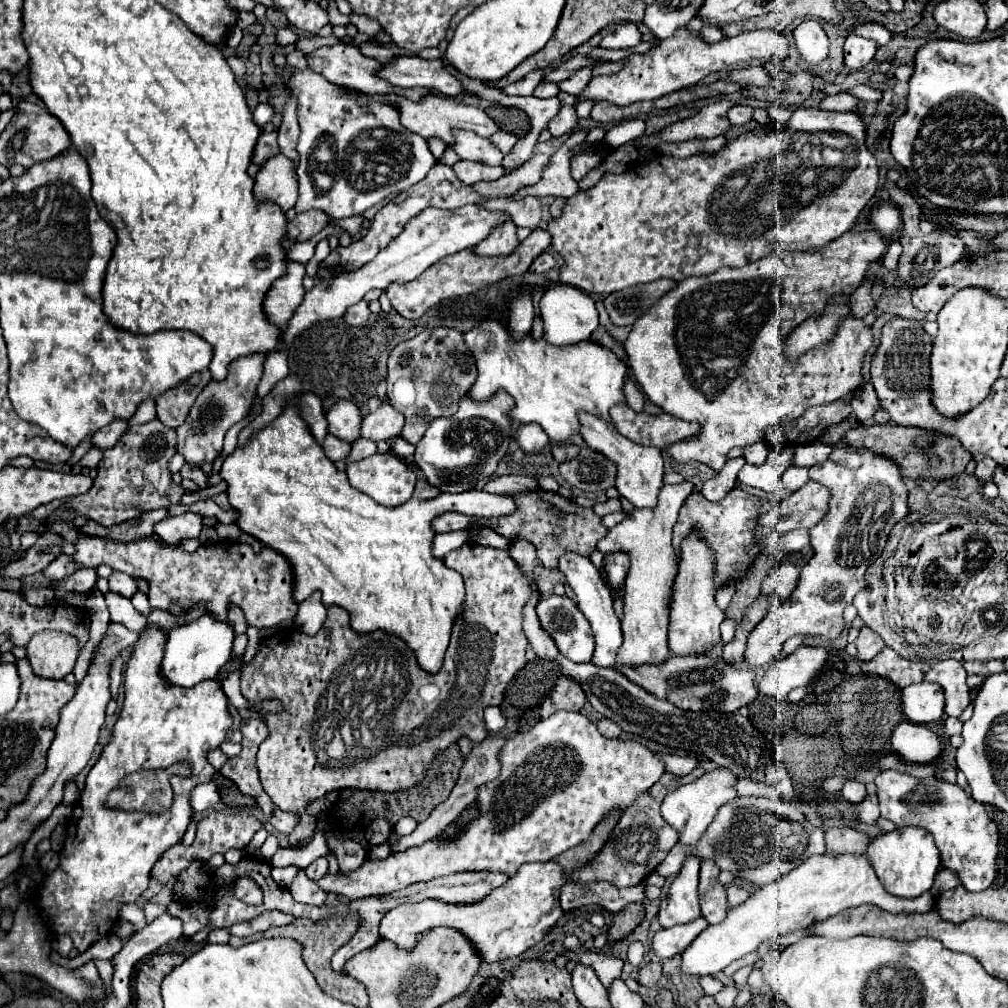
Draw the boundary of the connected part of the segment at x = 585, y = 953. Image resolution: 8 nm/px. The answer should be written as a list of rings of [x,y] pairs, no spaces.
[[[567,935],[563,945],[568,950],[574,950],[582,963],[588,963],[598,971],[598,977],[606,985],[606,989],[610,989],[610,983],[616,977],[622,975],[624,961],[620,957],[614,957],[614,955],[608,955],[608,953],[600,953],[600,951],[590,952],[583,947],[582,943],[574,935]]]

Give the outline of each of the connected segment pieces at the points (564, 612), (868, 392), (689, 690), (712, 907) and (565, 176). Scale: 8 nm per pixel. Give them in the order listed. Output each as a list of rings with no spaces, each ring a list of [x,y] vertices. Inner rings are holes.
[[[550,595],[538,601],[538,619],[542,629],[554,639],[558,651],[576,663],[586,663],[594,653],[594,635],[590,623],[570,597]]]
[[[870,383],[862,385],[862,387],[858,387],[858,391],[854,391],[852,411],[854,411],[854,415],[856,415],[858,421],[872,419],[872,415],[876,413],[878,407],[880,407],[880,403],[878,403],[876,391],[874,391],[874,387]]]
[[[720,647],[708,655],[700,657],[670,657],[662,665],[644,665],[644,667],[622,667],[622,673],[648,693],[656,695],[658,699],[666,699],[672,705],[684,709],[684,711],[722,711],[732,713],[740,707],[748,705],[756,699],[758,691],[754,687],[754,671],[740,669],[734,665],[728,665],[722,659]]]
[[[704,859],[700,867],[700,909],[702,917],[716,925],[720,923],[728,913],[728,899],[726,899],[726,885],[718,881],[720,869],[716,861]]]
[[[558,151],[550,159],[550,167],[544,169],[542,179],[536,185],[520,189],[516,195],[536,195],[536,197],[572,197],[578,193],[578,181],[570,173],[570,157],[566,151]]]

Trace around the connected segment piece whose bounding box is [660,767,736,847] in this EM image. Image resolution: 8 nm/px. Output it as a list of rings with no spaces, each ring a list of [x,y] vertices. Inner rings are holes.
[[[720,767],[720,769],[714,769],[706,775],[702,775],[700,779],[696,779],[688,785],[682,785],[676,791],[666,795],[660,811],[662,811],[664,821],[670,823],[678,831],[678,835],[680,835],[678,843],[680,845],[684,845],[684,847],[696,847],[698,845],[698,841],[706,833],[708,825],[714,821],[716,811],[736,797],[734,783],[736,783],[736,775],[732,771]]]

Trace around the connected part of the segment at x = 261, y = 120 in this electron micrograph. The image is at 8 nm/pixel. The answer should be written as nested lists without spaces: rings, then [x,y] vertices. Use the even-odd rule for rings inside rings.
[[[260,103],[254,111],[254,121],[258,127],[262,127],[264,123],[270,123],[274,117],[274,107],[270,103]]]

